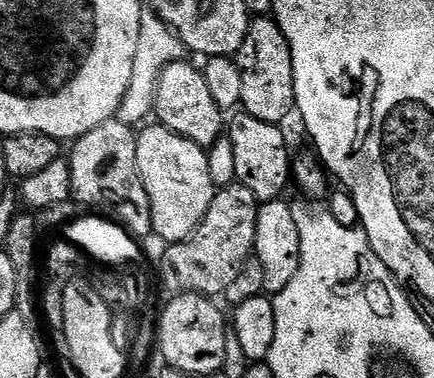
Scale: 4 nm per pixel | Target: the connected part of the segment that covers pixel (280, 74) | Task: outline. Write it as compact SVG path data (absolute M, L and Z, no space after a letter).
M270 16L254 18L237 54L241 71L242 108L249 115L270 125L282 126L287 116L296 112L293 55L281 27Z

